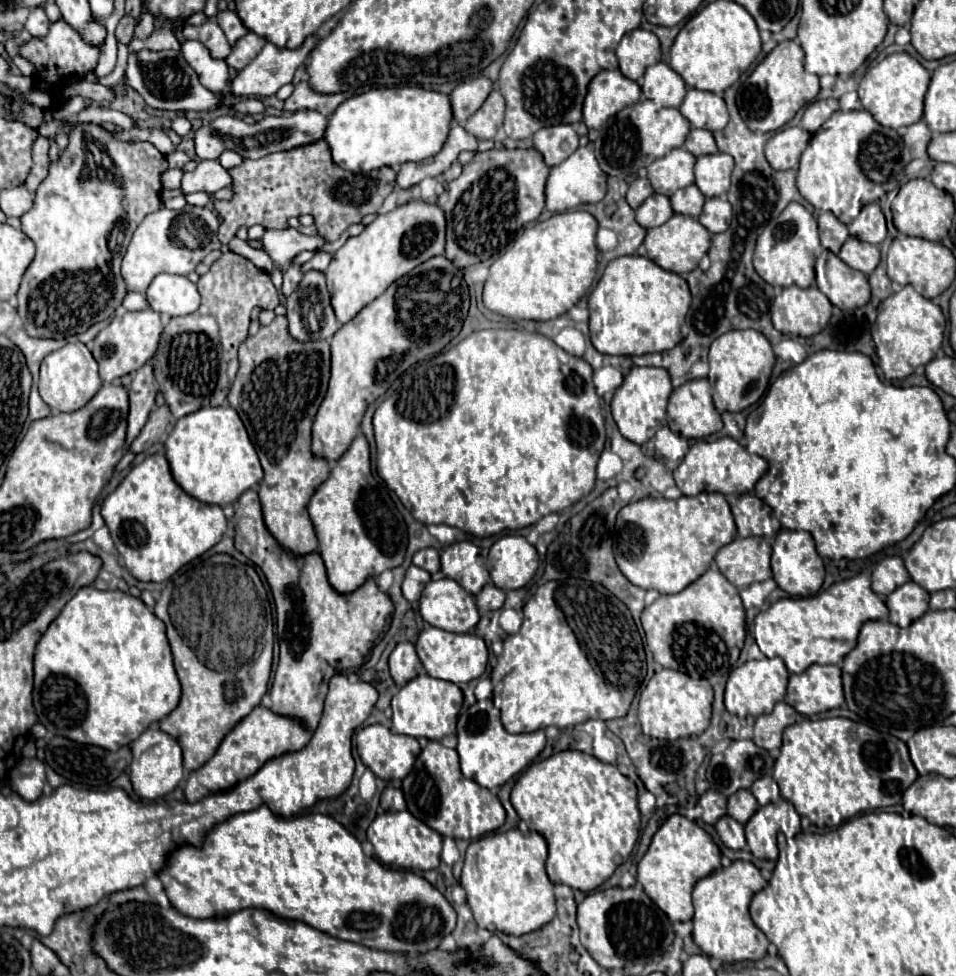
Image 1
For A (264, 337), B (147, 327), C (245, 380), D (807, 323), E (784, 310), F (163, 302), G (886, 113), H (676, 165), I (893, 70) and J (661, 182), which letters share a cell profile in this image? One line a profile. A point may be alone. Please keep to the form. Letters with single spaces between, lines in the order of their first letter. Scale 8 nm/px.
A C
B
D E
F
G I
H J

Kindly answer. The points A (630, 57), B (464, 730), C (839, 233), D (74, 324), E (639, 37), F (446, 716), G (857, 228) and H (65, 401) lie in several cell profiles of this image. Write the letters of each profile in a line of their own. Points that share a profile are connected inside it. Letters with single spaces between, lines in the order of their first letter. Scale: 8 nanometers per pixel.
A E
B
C
D
F
G
H

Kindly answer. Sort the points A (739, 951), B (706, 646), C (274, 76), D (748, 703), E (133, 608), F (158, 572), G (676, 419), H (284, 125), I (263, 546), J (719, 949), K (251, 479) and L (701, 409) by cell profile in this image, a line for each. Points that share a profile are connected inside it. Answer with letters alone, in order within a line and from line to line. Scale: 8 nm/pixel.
A J
B
C
D
E
F
G L
H
I
K

